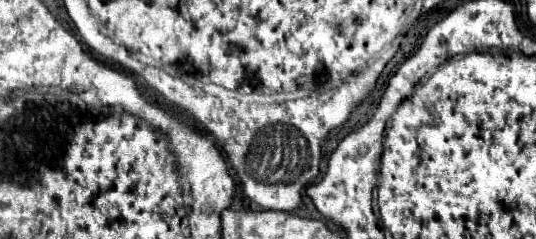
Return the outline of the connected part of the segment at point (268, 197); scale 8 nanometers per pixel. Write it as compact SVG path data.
M242 173L242 185L246 185L244 193L254 203L258 203L262 209L274 209L274 211L294 211L300 205L300 191L310 181L302 181L298 177L298 185L294 181L278 181L278 185L262 185L262 181L254 181L250 173Z

